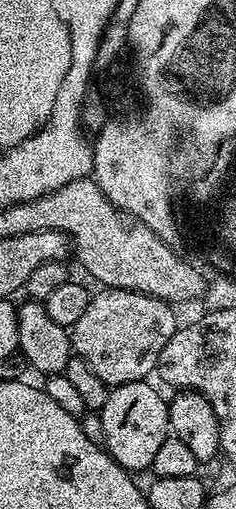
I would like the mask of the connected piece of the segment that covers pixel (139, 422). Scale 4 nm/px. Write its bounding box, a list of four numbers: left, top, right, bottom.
[98,380,170,474]

